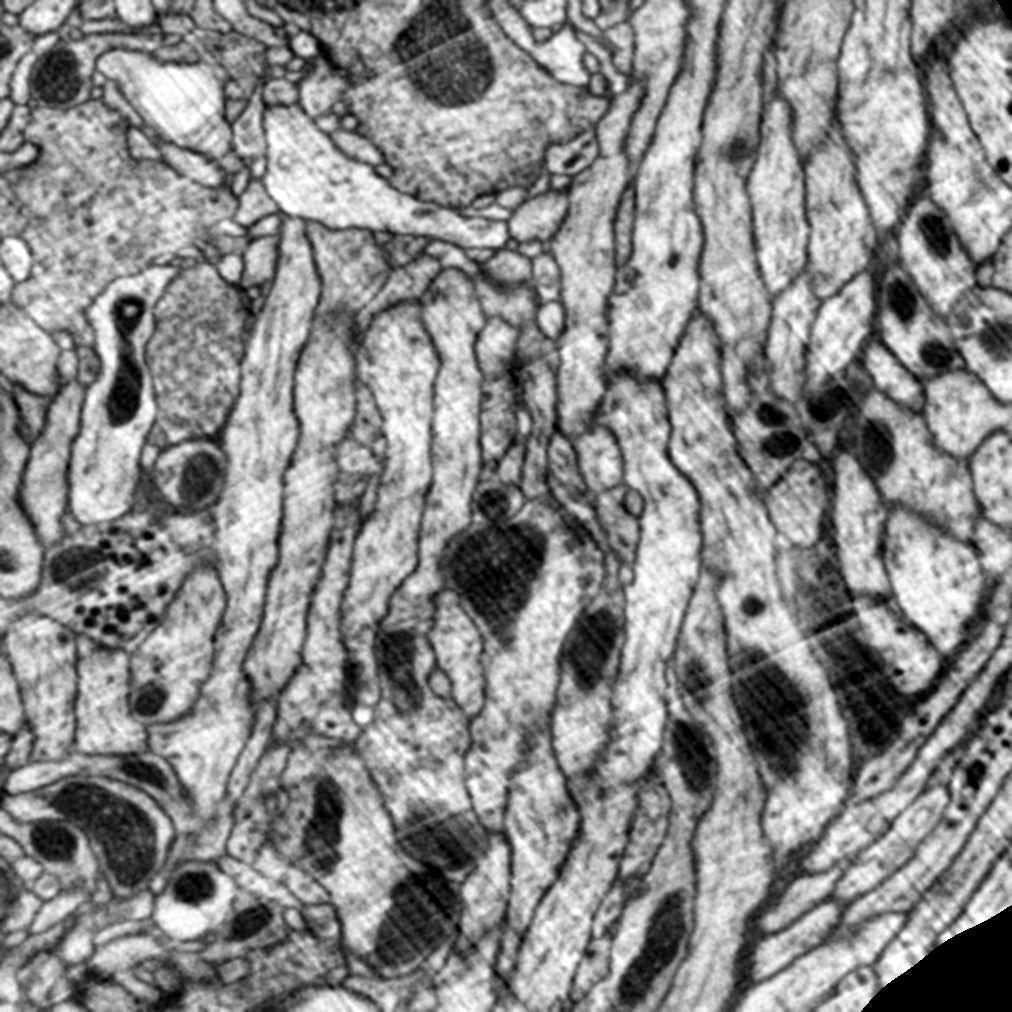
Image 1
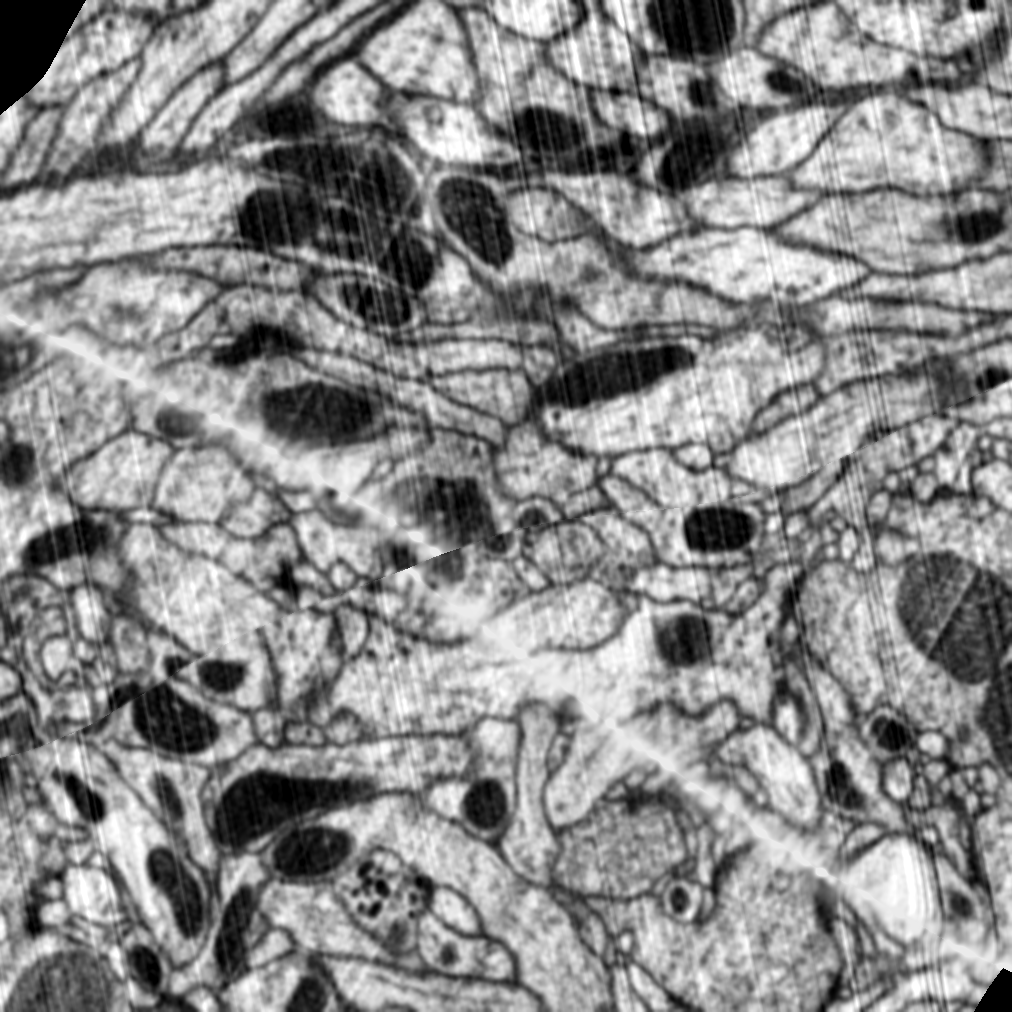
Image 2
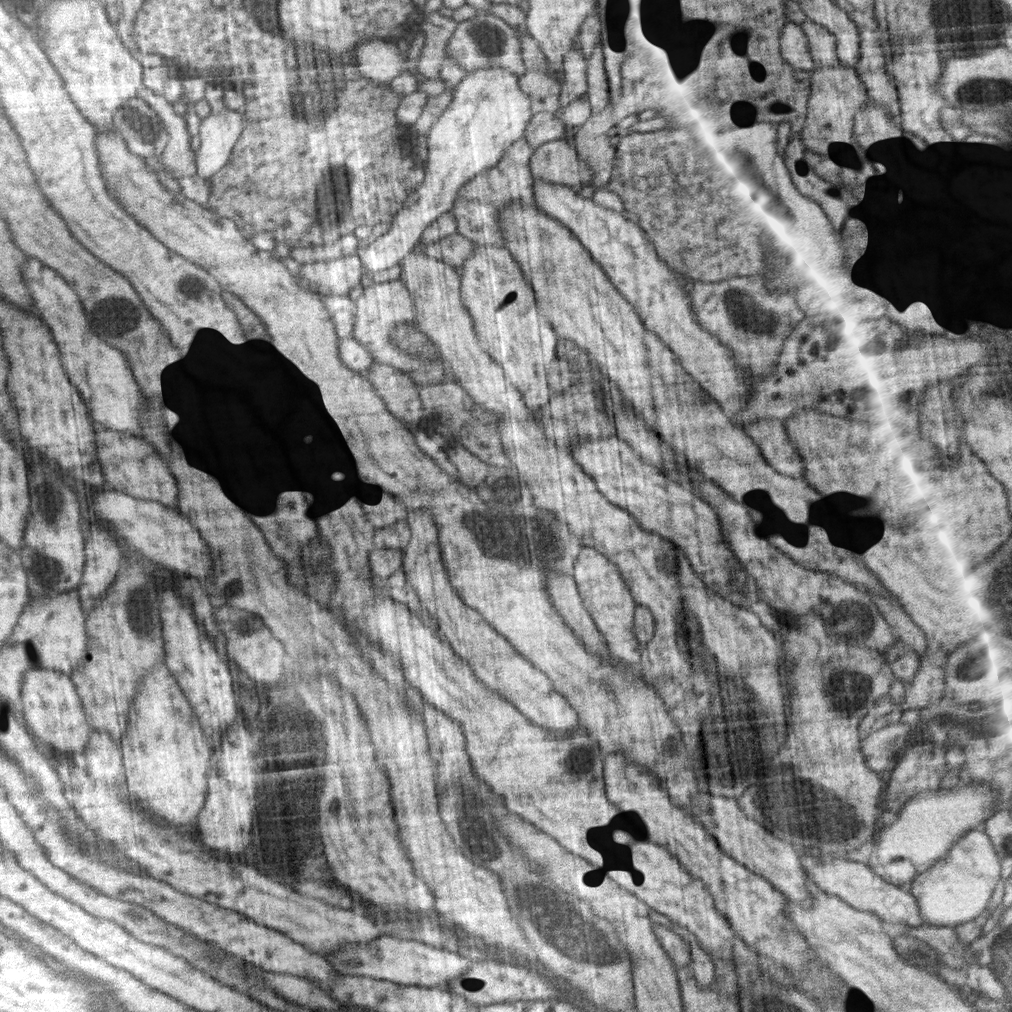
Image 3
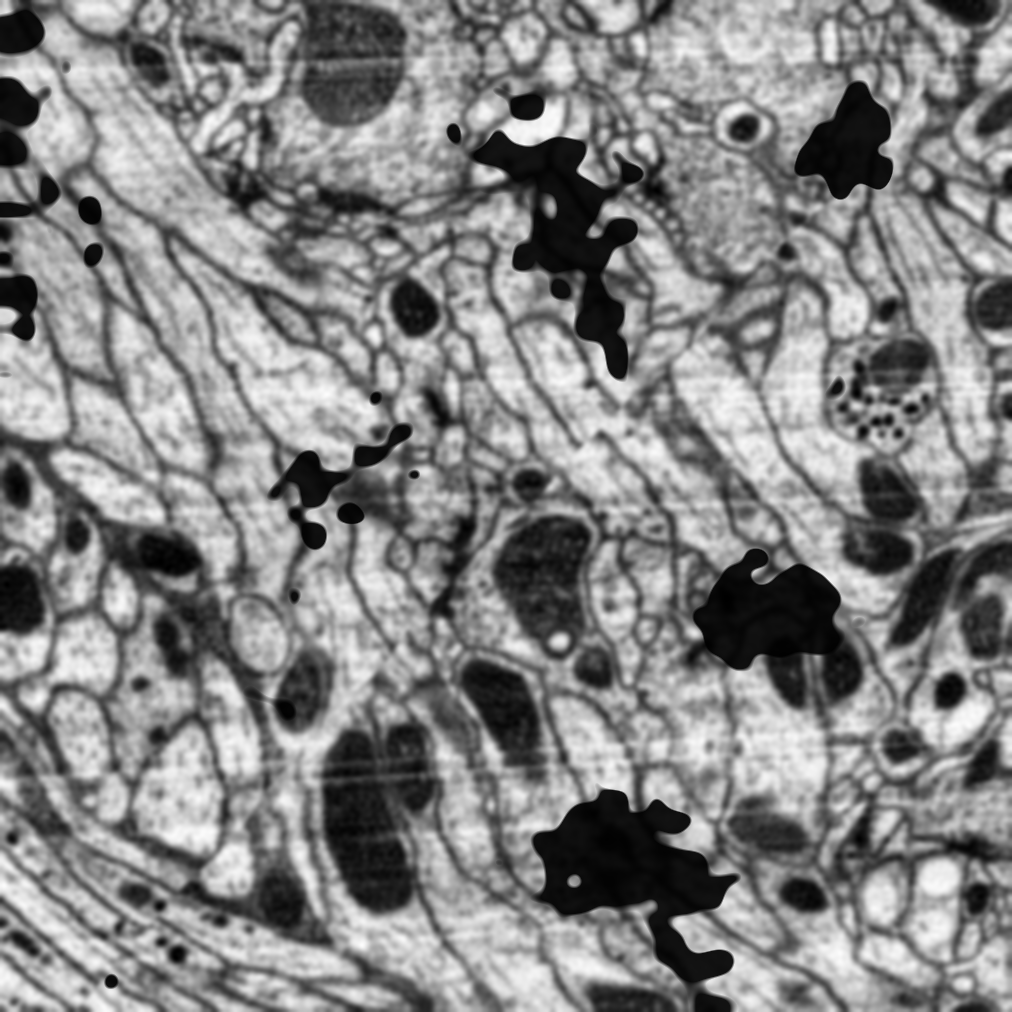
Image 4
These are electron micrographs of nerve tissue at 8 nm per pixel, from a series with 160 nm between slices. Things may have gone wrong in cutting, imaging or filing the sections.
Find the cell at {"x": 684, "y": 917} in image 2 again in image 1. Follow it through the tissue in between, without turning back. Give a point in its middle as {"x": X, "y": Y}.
{"x": 121, "y": 408}

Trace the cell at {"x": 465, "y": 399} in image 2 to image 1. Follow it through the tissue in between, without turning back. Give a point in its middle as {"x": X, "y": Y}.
{"x": 622, "y": 527}

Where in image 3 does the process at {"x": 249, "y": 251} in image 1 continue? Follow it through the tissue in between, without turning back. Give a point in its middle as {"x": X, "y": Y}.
{"x": 556, "y": 161}

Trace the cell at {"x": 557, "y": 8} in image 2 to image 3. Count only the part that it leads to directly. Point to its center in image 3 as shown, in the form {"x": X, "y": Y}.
{"x": 48, "y": 703}

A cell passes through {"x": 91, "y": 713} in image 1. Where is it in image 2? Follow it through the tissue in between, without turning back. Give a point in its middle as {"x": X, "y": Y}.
{"x": 324, "y": 925}

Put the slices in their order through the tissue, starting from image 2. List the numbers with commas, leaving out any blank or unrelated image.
2, 4, 1, 3

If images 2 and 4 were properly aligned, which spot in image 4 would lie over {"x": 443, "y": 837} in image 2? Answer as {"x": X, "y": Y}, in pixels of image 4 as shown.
{"x": 794, "y": 372}

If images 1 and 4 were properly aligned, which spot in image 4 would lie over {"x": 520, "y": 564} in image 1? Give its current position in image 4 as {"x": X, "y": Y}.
{"x": 510, "y": 575}

